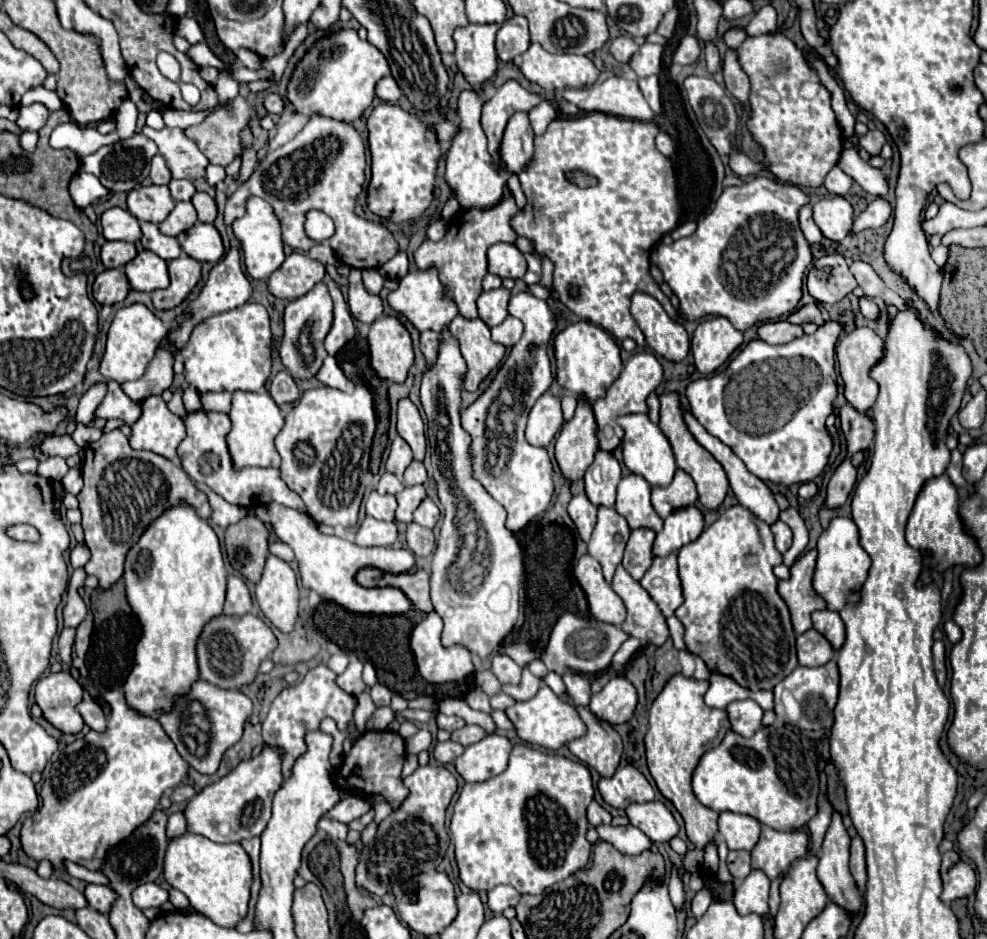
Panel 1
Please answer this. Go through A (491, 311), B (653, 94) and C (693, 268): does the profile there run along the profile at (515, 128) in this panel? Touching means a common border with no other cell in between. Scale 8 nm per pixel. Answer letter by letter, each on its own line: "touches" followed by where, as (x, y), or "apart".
A: apart
B: apart
C: apart

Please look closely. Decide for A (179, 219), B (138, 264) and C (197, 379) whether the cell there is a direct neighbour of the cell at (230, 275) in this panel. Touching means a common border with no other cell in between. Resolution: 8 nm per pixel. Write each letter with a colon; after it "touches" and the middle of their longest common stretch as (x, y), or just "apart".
A: apart
B: apart
C: touches (212, 315)

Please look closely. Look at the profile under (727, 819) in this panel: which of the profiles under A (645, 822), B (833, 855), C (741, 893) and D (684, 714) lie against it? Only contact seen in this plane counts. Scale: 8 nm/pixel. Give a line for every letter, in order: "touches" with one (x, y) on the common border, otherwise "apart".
A: apart
B: apart
C: apart
D: touches (717, 825)

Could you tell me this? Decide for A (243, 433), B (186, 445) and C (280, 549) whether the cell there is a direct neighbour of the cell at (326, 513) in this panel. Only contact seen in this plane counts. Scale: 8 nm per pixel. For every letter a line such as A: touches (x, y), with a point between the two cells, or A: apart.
A: touches (275, 438)
B: touches (292, 489)
C: apart

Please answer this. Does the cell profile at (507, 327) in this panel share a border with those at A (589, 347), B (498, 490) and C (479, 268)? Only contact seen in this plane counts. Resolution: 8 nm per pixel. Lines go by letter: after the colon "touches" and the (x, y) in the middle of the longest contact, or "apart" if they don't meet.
A: apart
B: touches (523, 328)
C: apart

